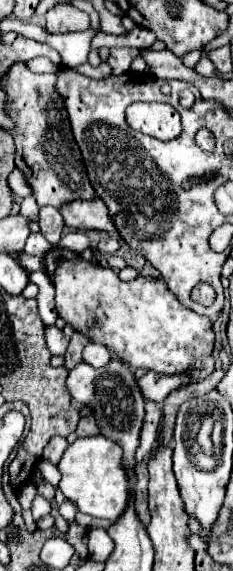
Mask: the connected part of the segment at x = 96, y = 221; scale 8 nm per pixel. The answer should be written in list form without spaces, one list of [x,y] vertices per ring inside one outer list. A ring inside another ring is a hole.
[[[96,197],[92,201],[72,201],[60,207],[60,213],[64,217],[64,223],[72,229],[96,229],[106,233],[116,233],[116,225],[112,223],[112,217],[108,215],[106,203]]]

